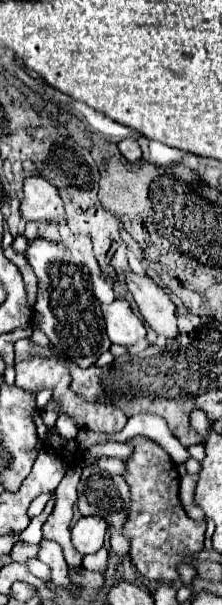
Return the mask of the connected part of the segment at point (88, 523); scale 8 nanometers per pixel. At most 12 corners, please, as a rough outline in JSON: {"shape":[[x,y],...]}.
{"shape":[[81,517],[71,529],[81,555],[97,553],[105,543],[107,523]]}

